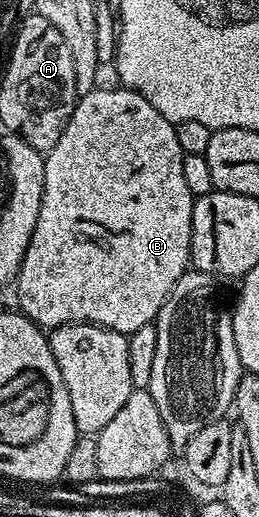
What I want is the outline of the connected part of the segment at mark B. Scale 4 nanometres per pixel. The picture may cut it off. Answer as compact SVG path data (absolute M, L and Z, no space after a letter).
M121 85L113 86L99 86L81 96L74 104L74 112L66 122L66 128L60 133L60 141L56 141L54 148L44 155L44 201L40 205L40 217L36 217L36 229L32 233L32 241L28 241L28 249L24 253L24 261L16 280L17 310L43 329L53 329L65 323L94 323L98 327L107 327L129 337L133 331L140 329L140 325L148 325L157 320L164 301L170 296L170 290L191 266L192 209L196 196L188 189L188 185L184 185L183 154L180 141L176 141L176 126L169 123L159 111L152 109L150 102L140 97L140 93Z

